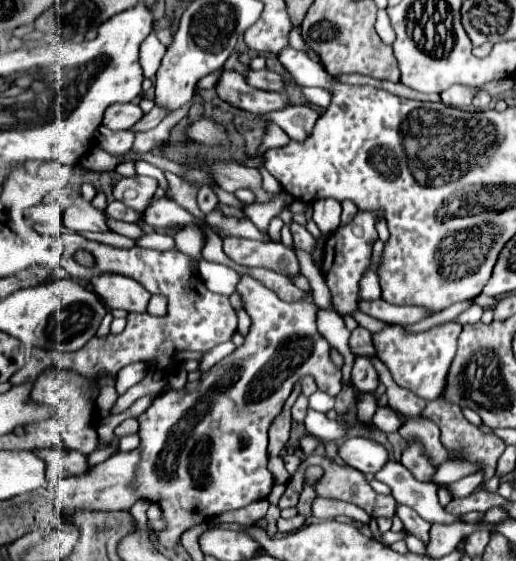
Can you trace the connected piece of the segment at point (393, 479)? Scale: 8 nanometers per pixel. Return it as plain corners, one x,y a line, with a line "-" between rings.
393,460
393,464
385,464
383,470
375,474
375,478
391,488
391,496
399,504
411,506
423,520
437,522
437,524
453,524
463,522
477,524
485,513
473,511
466,514
449,514
443,510
435,496
435,484
423,484
413,478
413,474
399,462

